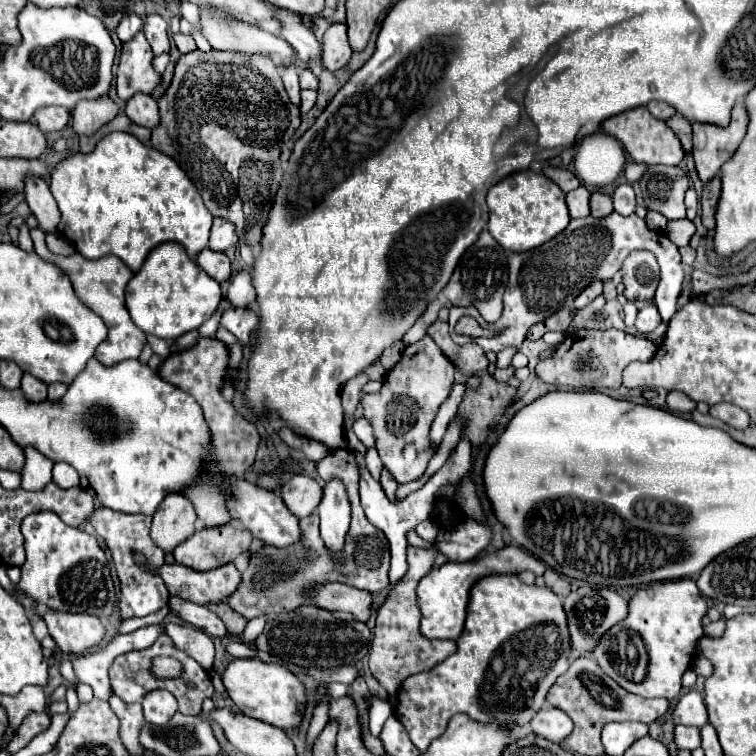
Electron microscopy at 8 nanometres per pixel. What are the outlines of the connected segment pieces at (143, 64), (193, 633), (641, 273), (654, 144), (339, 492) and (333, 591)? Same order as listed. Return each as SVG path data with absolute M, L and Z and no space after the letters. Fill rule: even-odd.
M143 28L129 42L123 44L117 68L117 96L129 100L135 92L151 94L161 82L161 76L151 66L151 46L145 40Z
M173 622L165 624L165 632L169 634L169 638L175 642L179 650L195 658L205 670L211 670L215 648L213 648L213 640L209 634L205 634L203 630L191 624L173 624Z
M639 250L629 254L623 264L623 284L627 300L653 300L659 284L659 266L653 254Z
M645 106L627 110L623 114L617 114L615 118L607 118L603 122L603 130L607 134L615 136L625 146L629 156L635 162L639 162L639 164L669 164L669 166L677 166L685 158L685 150L681 148L681 142L675 136L675 132L663 120L651 116L651 112Z
M339 478L325 482L325 494L319 504L321 516L321 538L325 546L331 550L333 558L341 558L341 550L345 544L345 534L349 530L351 504L347 498L345 484Z
M341 584L319 586L317 590L309 592L309 600L325 610L343 610L355 614L355 620L359 622L369 620L371 604L373 604L373 596L369 592L341 586Z

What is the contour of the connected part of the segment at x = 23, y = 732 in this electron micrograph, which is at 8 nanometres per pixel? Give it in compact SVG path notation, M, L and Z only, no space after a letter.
M29 712L25 716L25 720L21 722L15 738L9 742L7 752L9 754L19 752L23 746L27 746L31 742L31 738L35 738L39 732L47 730L49 724L51 724L51 720L49 720L49 714L47 712Z

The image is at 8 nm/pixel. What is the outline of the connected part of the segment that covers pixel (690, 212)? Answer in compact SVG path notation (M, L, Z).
M689 188L685 194L685 206L687 206L687 218L693 220L697 214L697 194L693 188Z

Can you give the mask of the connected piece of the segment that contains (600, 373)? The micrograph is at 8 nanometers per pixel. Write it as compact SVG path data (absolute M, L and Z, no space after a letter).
M581 328L573 334L568 334L563 344L557 346L555 354L551 358L543 358L535 372L537 376L555 386L569 386L579 388L583 382L591 382L599 388L619 388L621 386L621 374L627 364L641 360L647 362L655 356L655 346L645 336L633 336L615 328L609 330L587 330Z

